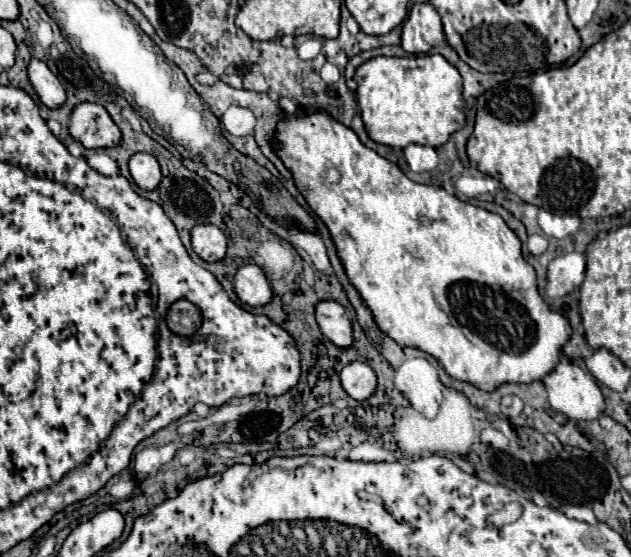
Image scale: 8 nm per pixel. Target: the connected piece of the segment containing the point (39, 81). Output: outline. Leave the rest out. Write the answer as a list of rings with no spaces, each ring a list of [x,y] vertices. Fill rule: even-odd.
[[[31,60],[29,64],[29,80],[47,108],[59,108],[67,102],[67,92],[59,78],[47,68],[41,60]]]

